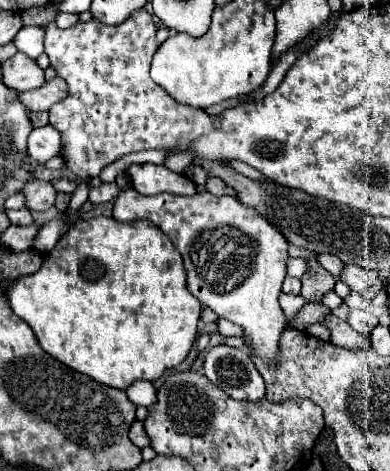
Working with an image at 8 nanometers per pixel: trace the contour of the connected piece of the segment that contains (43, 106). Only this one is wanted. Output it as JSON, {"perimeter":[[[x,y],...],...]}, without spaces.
{"perimeter":[[[56,76],[54,80],[46,82],[44,86],[36,88],[36,90],[22,92],[20,98],[30,112],[44,112],[50,106],[54,106],[56,102],[60,102],[66,94],[68,94],[68,84]]]}

